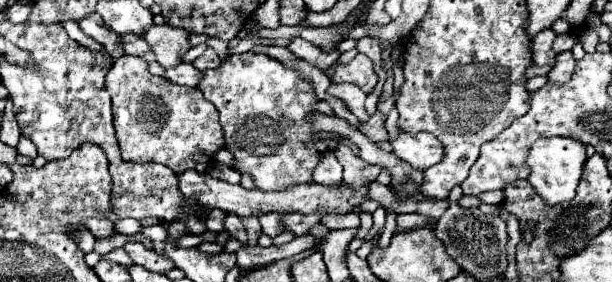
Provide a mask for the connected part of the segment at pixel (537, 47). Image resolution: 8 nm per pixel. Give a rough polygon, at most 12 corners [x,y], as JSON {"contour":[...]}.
{"contour":[[552,29],[532,39],[532,65],[554,65]]}

